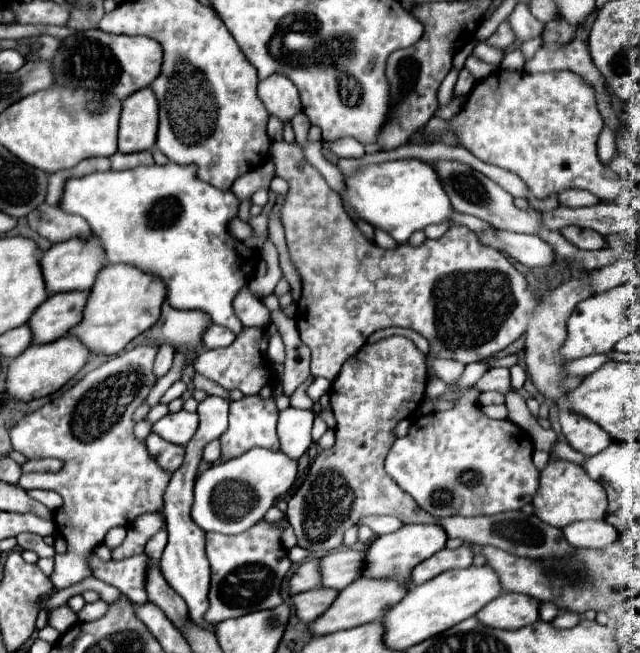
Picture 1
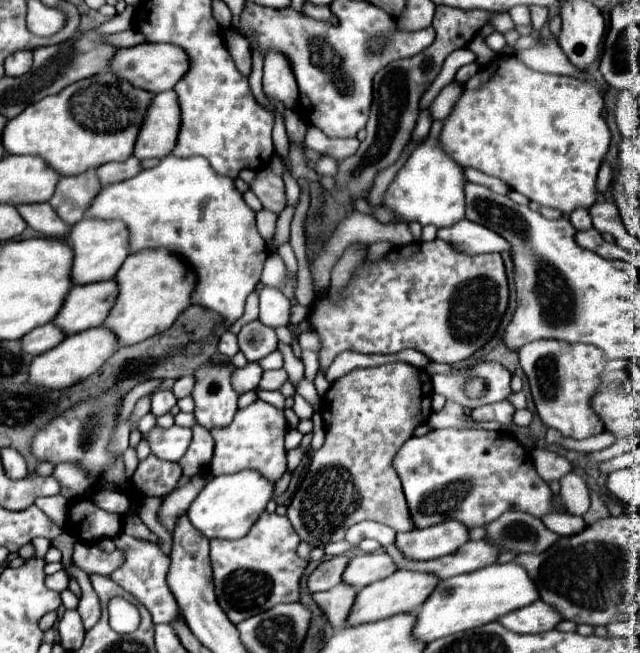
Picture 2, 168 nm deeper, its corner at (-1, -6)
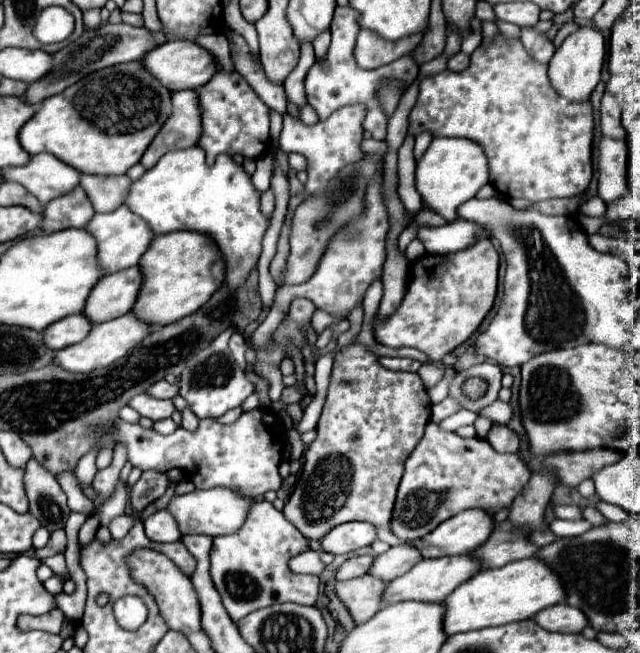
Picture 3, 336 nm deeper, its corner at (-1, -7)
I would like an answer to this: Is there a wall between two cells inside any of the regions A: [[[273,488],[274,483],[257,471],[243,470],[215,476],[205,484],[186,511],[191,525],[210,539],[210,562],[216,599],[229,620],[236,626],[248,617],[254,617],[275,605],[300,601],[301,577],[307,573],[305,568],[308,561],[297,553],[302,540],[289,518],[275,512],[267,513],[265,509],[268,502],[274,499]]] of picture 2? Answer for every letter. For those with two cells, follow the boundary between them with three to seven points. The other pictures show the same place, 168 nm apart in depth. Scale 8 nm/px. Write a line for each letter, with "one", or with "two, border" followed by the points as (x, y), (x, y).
A: two, border (265, 511), (242, 536), (234, 539), (215, 537), (210, 540)

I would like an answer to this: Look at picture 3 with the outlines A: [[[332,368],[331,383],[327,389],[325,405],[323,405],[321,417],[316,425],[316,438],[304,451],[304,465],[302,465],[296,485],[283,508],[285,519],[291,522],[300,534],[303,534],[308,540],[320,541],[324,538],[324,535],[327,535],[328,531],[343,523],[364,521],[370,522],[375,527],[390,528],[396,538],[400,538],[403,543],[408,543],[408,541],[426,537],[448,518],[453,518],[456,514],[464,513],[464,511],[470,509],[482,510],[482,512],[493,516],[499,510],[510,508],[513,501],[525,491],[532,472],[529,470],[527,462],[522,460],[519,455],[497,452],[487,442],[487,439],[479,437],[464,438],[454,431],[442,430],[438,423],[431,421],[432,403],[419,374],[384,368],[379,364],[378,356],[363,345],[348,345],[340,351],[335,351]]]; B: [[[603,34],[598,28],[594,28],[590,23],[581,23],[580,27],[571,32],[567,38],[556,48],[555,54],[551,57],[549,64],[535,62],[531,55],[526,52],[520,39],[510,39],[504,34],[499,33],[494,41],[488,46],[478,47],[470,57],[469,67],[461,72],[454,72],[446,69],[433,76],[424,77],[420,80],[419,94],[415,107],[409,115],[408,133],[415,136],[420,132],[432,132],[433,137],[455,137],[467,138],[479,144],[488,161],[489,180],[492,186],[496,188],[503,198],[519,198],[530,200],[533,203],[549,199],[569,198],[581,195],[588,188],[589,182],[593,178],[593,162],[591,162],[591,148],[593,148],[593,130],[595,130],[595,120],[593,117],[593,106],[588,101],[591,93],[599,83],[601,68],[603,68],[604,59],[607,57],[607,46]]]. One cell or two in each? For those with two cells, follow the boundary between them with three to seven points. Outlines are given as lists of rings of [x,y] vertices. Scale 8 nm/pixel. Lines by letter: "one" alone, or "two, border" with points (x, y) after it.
A: two, border (430, 421), (424, 428), (424, 434), (404, 461), (403, 472), (395, 495), (390, 527)
B: two, border (548, 65), (547, 75), (557, 93), (566, 100), (587, 101)

